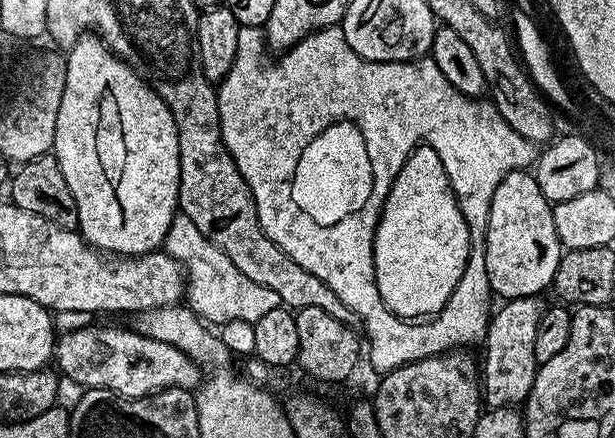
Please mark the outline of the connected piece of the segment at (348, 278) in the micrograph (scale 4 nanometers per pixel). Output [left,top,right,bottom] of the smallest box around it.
[217,26,539,374]

